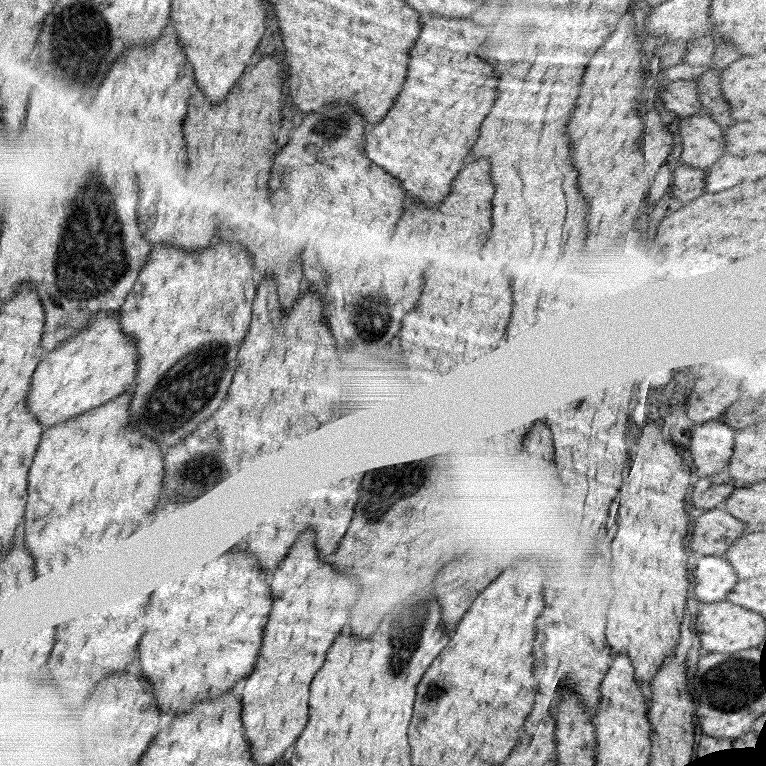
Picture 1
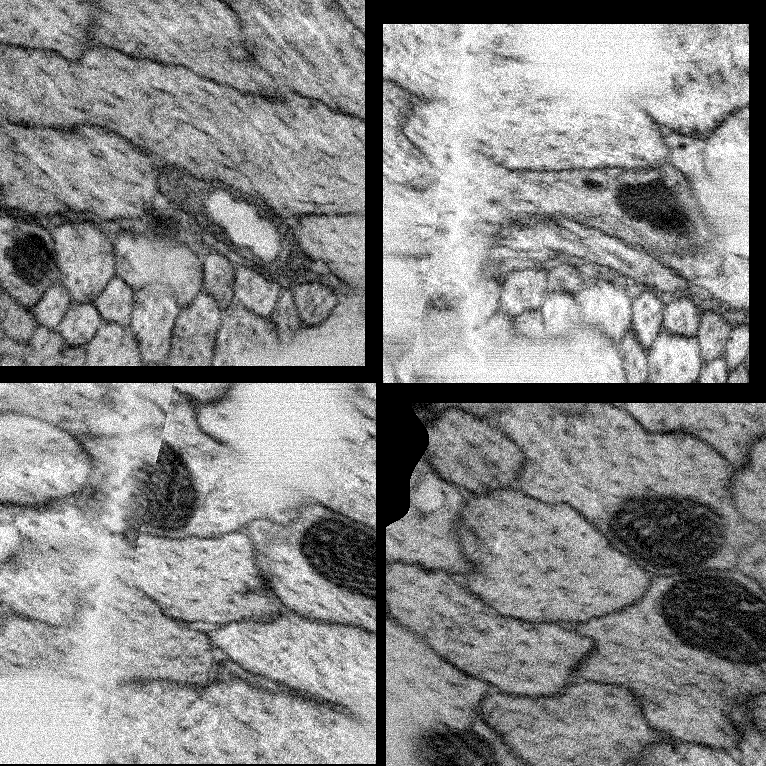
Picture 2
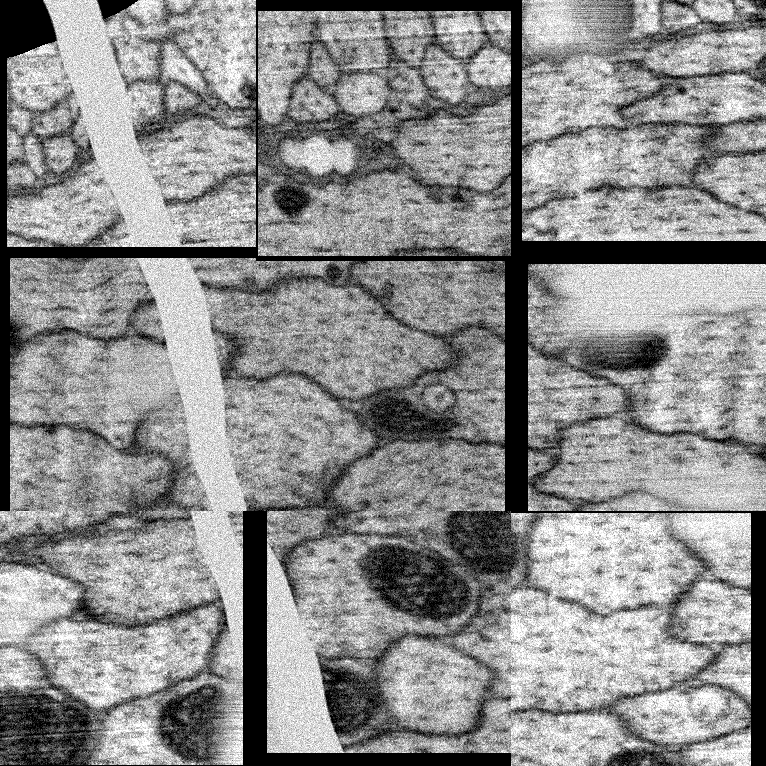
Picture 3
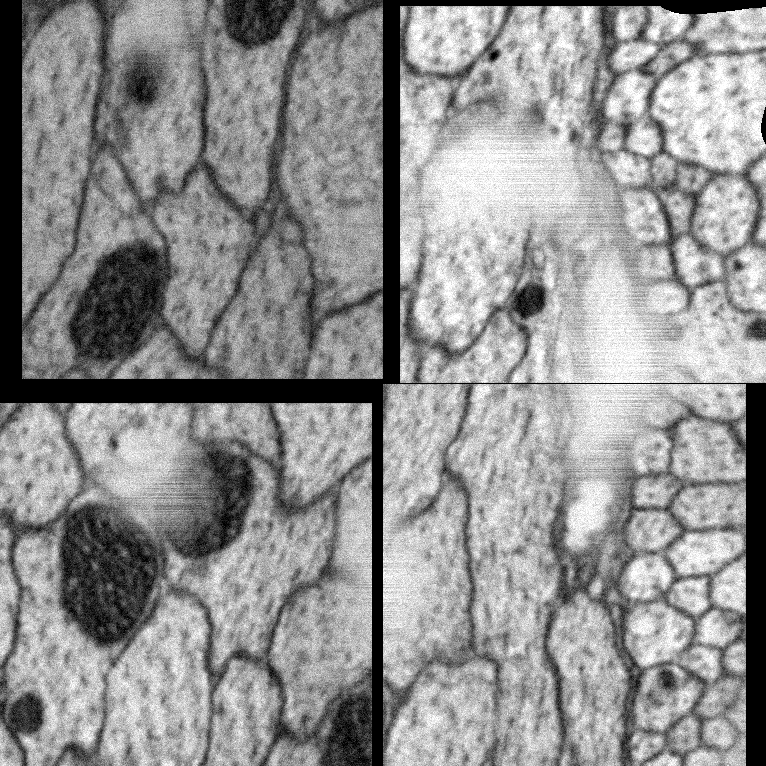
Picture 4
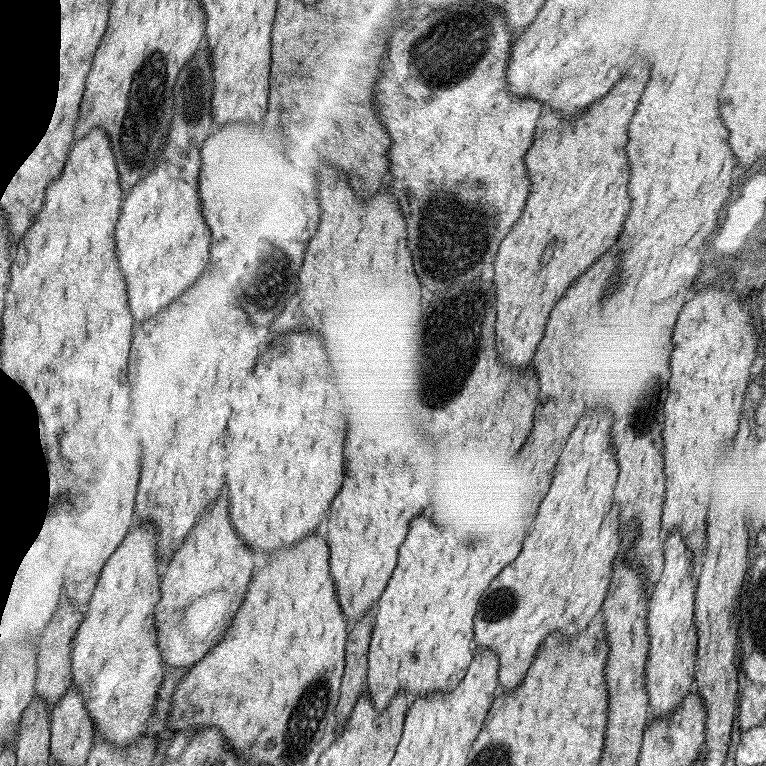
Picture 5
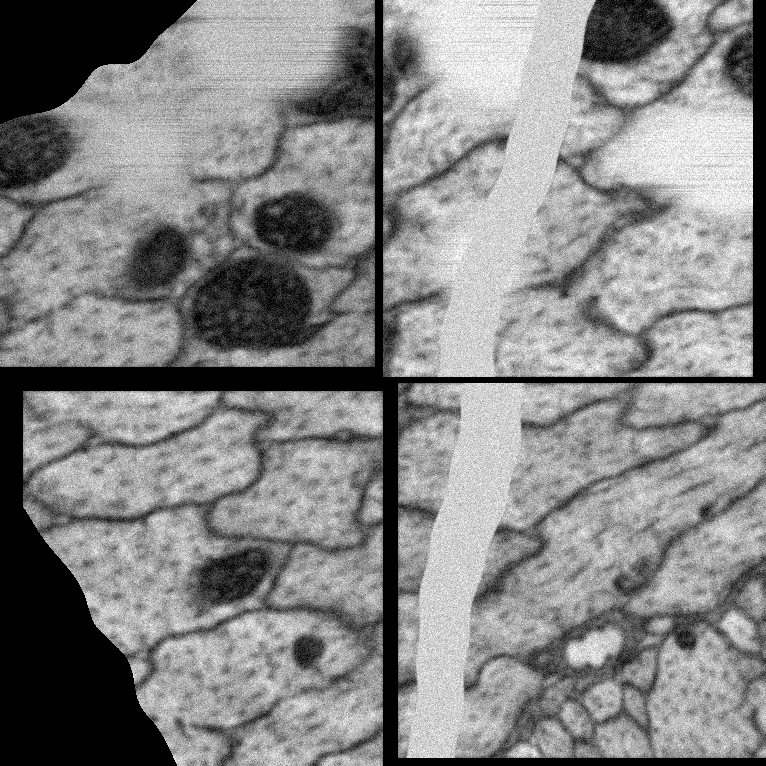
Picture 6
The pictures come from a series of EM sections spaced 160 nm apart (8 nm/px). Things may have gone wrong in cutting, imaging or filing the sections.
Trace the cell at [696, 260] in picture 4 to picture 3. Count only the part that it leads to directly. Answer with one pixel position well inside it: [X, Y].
[138, 61]

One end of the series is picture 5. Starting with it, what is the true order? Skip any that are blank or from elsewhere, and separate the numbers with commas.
5, 1, 3, 6, 2, 4

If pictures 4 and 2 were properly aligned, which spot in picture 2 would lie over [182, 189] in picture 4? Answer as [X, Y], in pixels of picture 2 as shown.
[223, 560]

